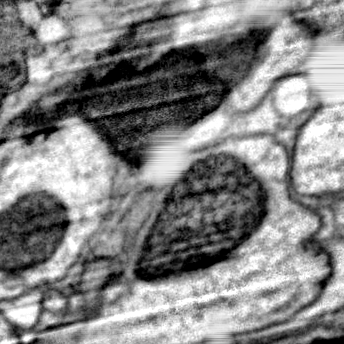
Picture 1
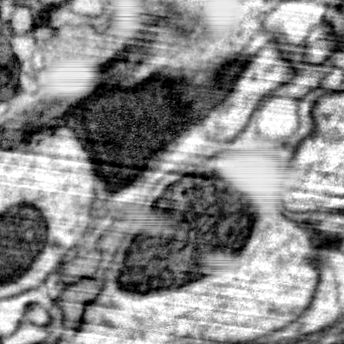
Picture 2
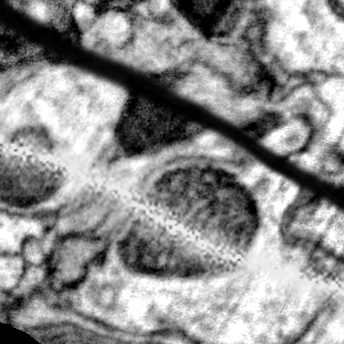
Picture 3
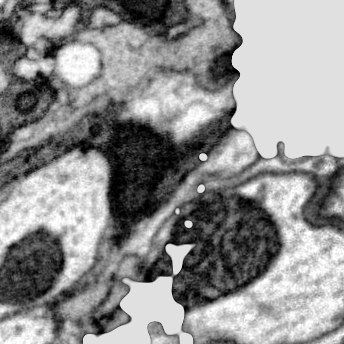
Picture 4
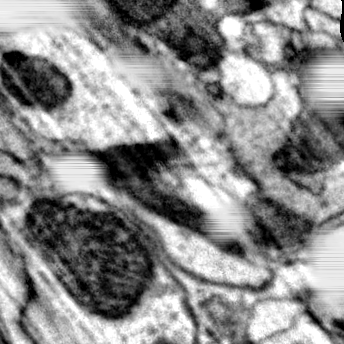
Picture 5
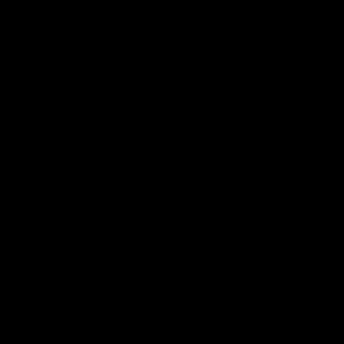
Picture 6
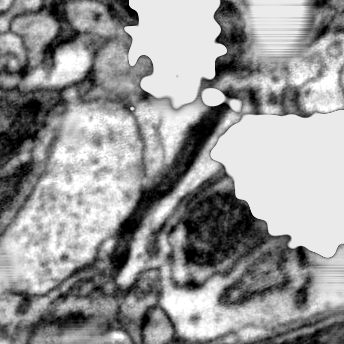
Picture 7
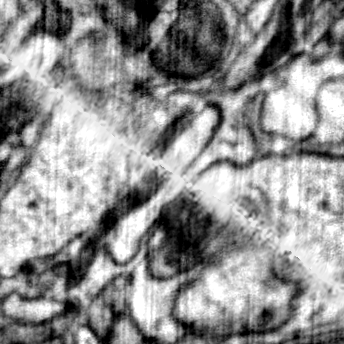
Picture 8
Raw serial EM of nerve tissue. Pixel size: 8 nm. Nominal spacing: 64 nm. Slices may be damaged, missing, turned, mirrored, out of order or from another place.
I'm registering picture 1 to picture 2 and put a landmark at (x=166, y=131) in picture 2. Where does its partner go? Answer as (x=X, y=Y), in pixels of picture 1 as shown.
(x=181, y=117)

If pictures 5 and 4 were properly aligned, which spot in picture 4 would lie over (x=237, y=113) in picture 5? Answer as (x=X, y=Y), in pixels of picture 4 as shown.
(x=108, y=82)

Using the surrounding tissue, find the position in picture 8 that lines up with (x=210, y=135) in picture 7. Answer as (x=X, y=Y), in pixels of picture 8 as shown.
(x=177, y=133)

